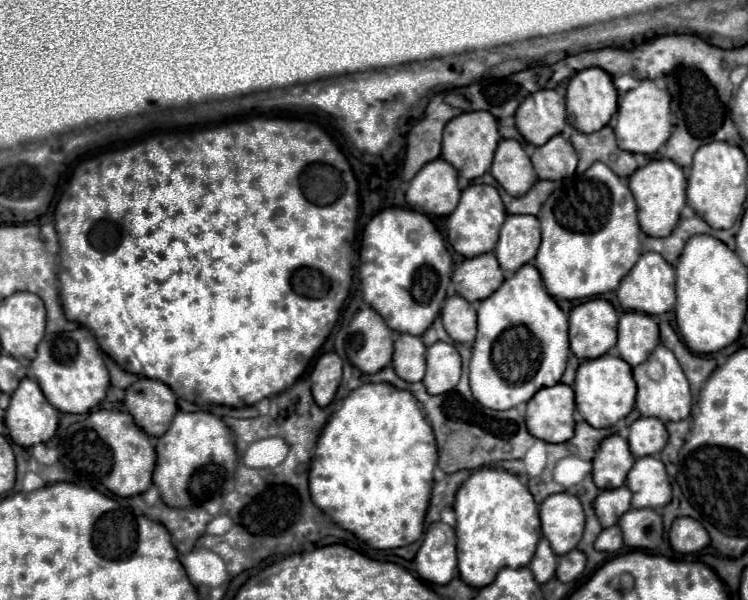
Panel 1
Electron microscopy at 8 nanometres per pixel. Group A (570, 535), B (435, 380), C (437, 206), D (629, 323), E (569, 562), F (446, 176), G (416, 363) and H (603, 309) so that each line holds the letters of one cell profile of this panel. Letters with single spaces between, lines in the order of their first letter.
A
B
C F
D
E
G
H

